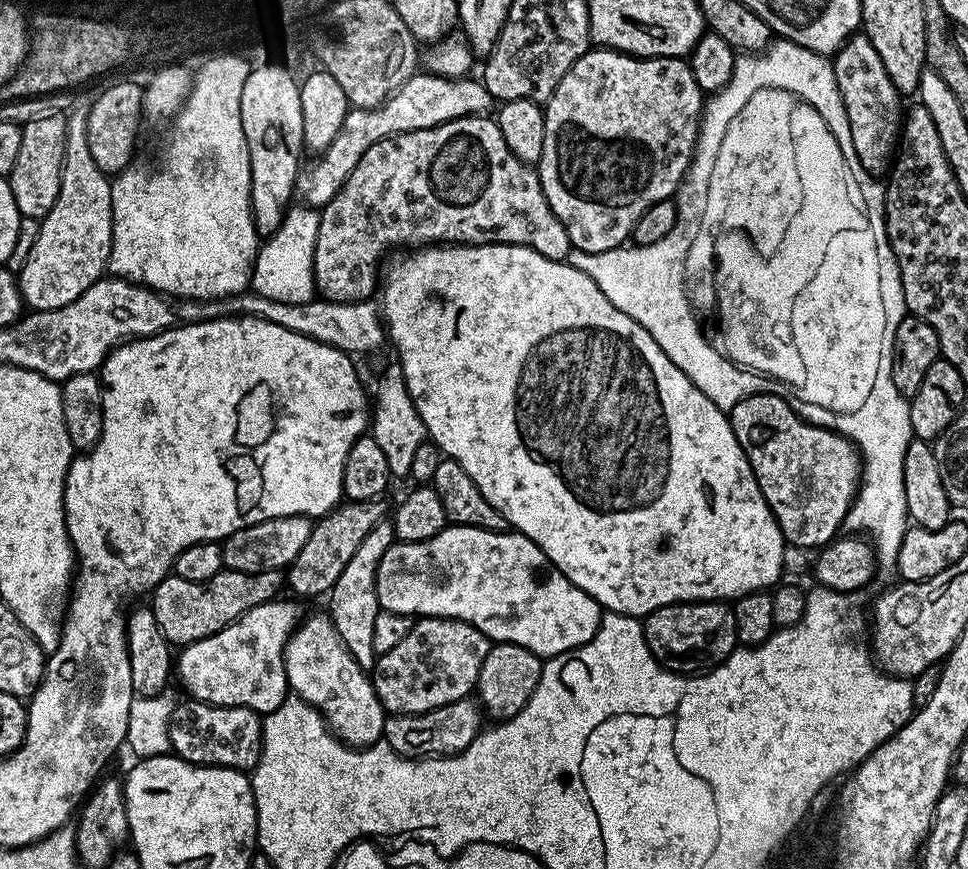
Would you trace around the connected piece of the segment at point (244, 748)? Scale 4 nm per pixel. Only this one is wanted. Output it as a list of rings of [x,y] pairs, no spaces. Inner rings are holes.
[[[191,698],[177,703],[170,718],[172,752],[192,764],[207,764],[214,768],[251,770],[260,760],[262,739],[261,713],[242,706],[218,706]]]

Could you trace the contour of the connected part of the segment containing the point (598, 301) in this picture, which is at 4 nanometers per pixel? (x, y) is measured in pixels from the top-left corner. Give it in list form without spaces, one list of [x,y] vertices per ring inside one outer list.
[[[513,244],[421,246],[401,256],[404,257],[394,261],[389,266],[388,277],[385,280],[383,277],[382,280],[382,292],[384,288],[382,319],[386,325],[387,339],[390,344],[396,347],[398,354],[396,356],[402,366],[402,373],[405,375],[410,398],[413,399],[414,406],[417,407],[418,414],[421,415],[422,422],[425,423],[427,439],[435,444],[447,459],[458,461],[462,470],[466,470],[466,474],[470,474],[470,478],[474,478],[474,486],[478,486],[478,490],[482,490],[482,498],[486,498],[486,502],[490,502],[490,506],[494,506],[494,510],[498,510],[498,514],[502,514],[502,518],[506,518],[515,531],[530,538],[530,542],[534,542],[542,550],[542,554],[546,554],[546,558],[551,564],[558,570],[562,570],[562,574],[566,574],[566,578],[570,578],[570,582],[574,582],[574,586],[586,590],[586,594],[590,594],[590,598],[594,598],[600,603],[601,609],[643,618],[667,604],[687,604],[694,600],[734,602],[740,596],[751,592],[762,592],[781,583],[782,577],[780,575],[784,572],[786,541],[778,526],[775,514],[770,510],[770,506],[754,478],[754,470],[750,466],[742,446],[738,446],[738,438],[734,438],[732,422],[726,415],[725,409],[714,406],[714,402],[710,402],[710,398],[706,398],[706,394],[702,394],[702,390],[698,390],[698,386],[694,386],[694,382],[690,382],[690,378],[686,378],[686,374],[682,374],[682,370],[678,370],[678,366],[674,366],[674,362],[662,350],[662,346],[658,346],[658,342],[654,342],[652,335],[641,324],[634,322],[634,318],[622,314],[622,310],[618,310],[618,306],[614,302],[610,302],[610,298],[606,294],[602,294],[602,290],[586,273],[563,260],[551,260],[538,254],[532,248],[523,248]]]

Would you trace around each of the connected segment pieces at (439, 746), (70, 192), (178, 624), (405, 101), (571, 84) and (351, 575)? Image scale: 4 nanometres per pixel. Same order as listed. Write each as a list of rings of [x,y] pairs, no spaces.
[[[472,698],[450,702],[446,706],[438,706],[434,710],[414,714],[393,712],[384,717],[382,740],[383,743],[390,745],[393,752],[398,753],[399,756],[409,758],[455,756],[458,752],[466,751],[482,730],[480,716],[482,717],[481,705]]]
[[[73,103],[66,116],[66,154],[54,210],[39,221],[34,246],[18,270],[20,293],[29,309],[45,312],[66,306],[105,275],[111,250],[112,180],[94,162],[86,134],[87,103]]]
[[[225,570],[214,574],[214,578],[206,582],[186,582],[186,578],[169,574],[157,588],[152,589],[150,607],[154,618],[158,618],[158,626],[169,644],[187,646],[207,636],[218,634],[227,624],[234,623],[237,618],[249,612],[254,606],[277,599],[285,584],[285,573],[280,570],[265,572]]]
[[[417,74],[376,108],[349,107],[334,142],[330,142],[330,146],[326,146],[309,164],[307,161],[296,175],[295,195],[300,196],[299,199],[308,207],[319,210],[330,202],[330,198],[334,198],[334,194],[338,194],[346,178],[350,178],[354,166],[358,166],[362,154],[366,154],[374,142],[382,142],[403,132],[433,128],[463,116],[487,113],[487,108],[493,107],[493,98],[483,82],[472,79],[451,80],[445,76]]]
[[[593,47],[572,69],[558,82],[554,94],[543,105],[544,129],[546,142],[542,142],[542,158],[538,165],[540,185],[546,194],[546,202],[550,210],[562,222],[566,234],[570,238],[573,249],[578,252],[605,252],[611,248],[619,248],[631,237],[634,226],[654,202],[662,202],[675,197],[684,183],[684,175],[692,164],[692,155],[696,152],[696,139],[700,133],[700,117],[704,111],[706,100],[702,95],[698,82],[694,82],[689,61],[674,56],[630,56],[626,52],[615,52],[613,48]]]
[[[391,519],[380,520],[378,526],[374,526],[374,530],[370,530],[370,534],[366,534],[366,538],[362,538],[362,542],[358,545],[358,551],[354,553],[354,558],[350,558],[346,570],[342,570],[338,582],[334,582],[332,591],[326,596],[326,601],[328,600],[326,612],[334,622],[334,630],[338,630],[338,638],[342,638],[346,650],[350,650],[354,662],[358,662],[358,666],[362,666],[362,670],[366,673],[371,673],[376,666],[374,622],[382,611],[376,589],[378,562],[382,562],[382,554],[386,554],[386,550],[394,543],[397,543],[397,538]]]

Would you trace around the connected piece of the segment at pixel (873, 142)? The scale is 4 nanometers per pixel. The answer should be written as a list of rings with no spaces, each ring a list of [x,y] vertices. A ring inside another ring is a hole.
[[[864,32],[849,36],[846,43],[833,55],[832,61],[835,82],[850,119],[859,164],[872,176],[881,177],[887,173],[894,158],[903,121],[904,106],[900,104],[902,96],[892,82],[880,54]]]

